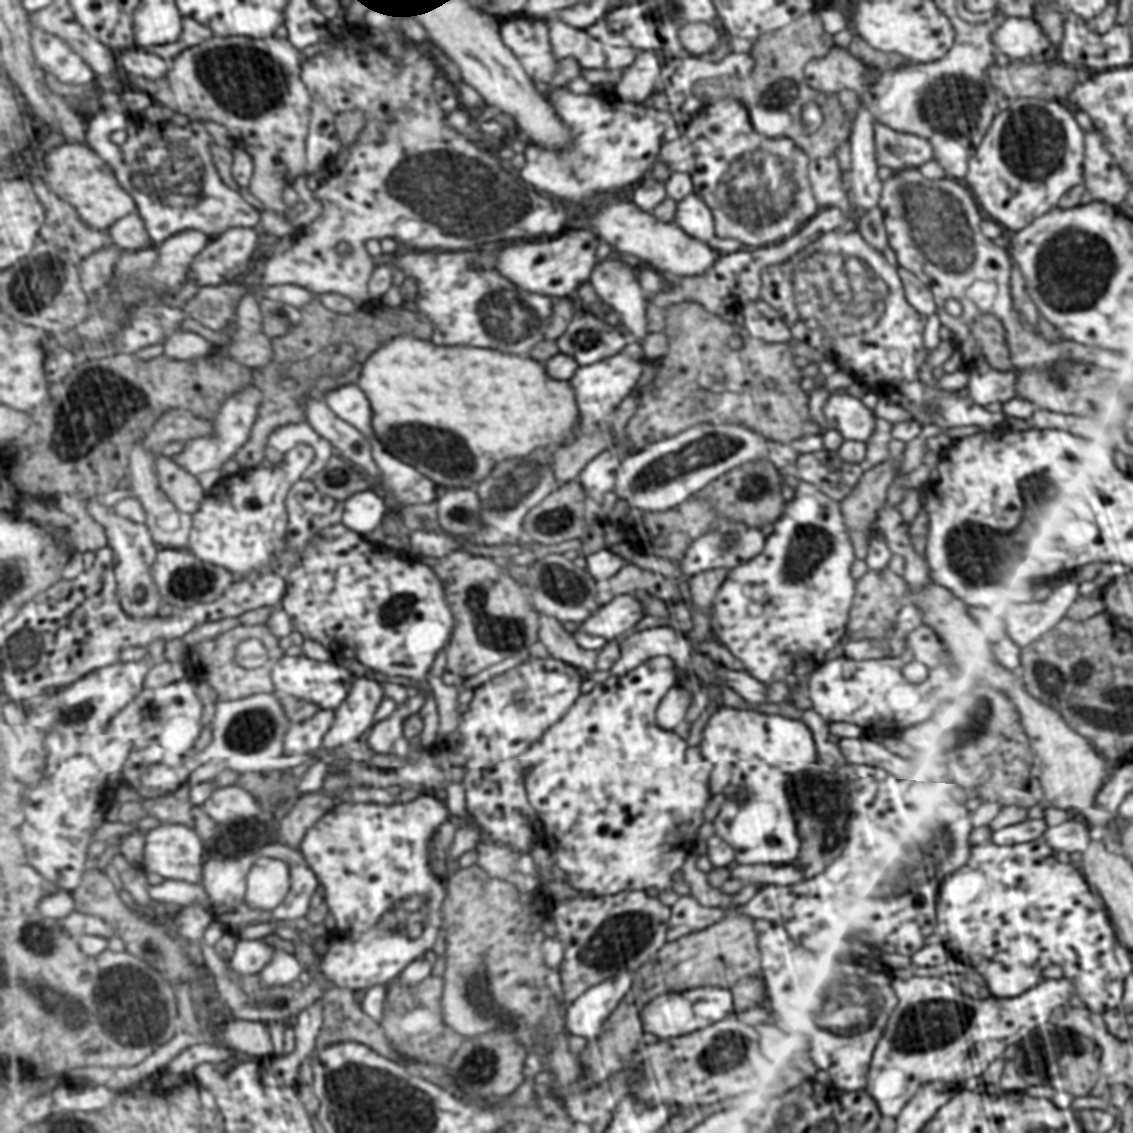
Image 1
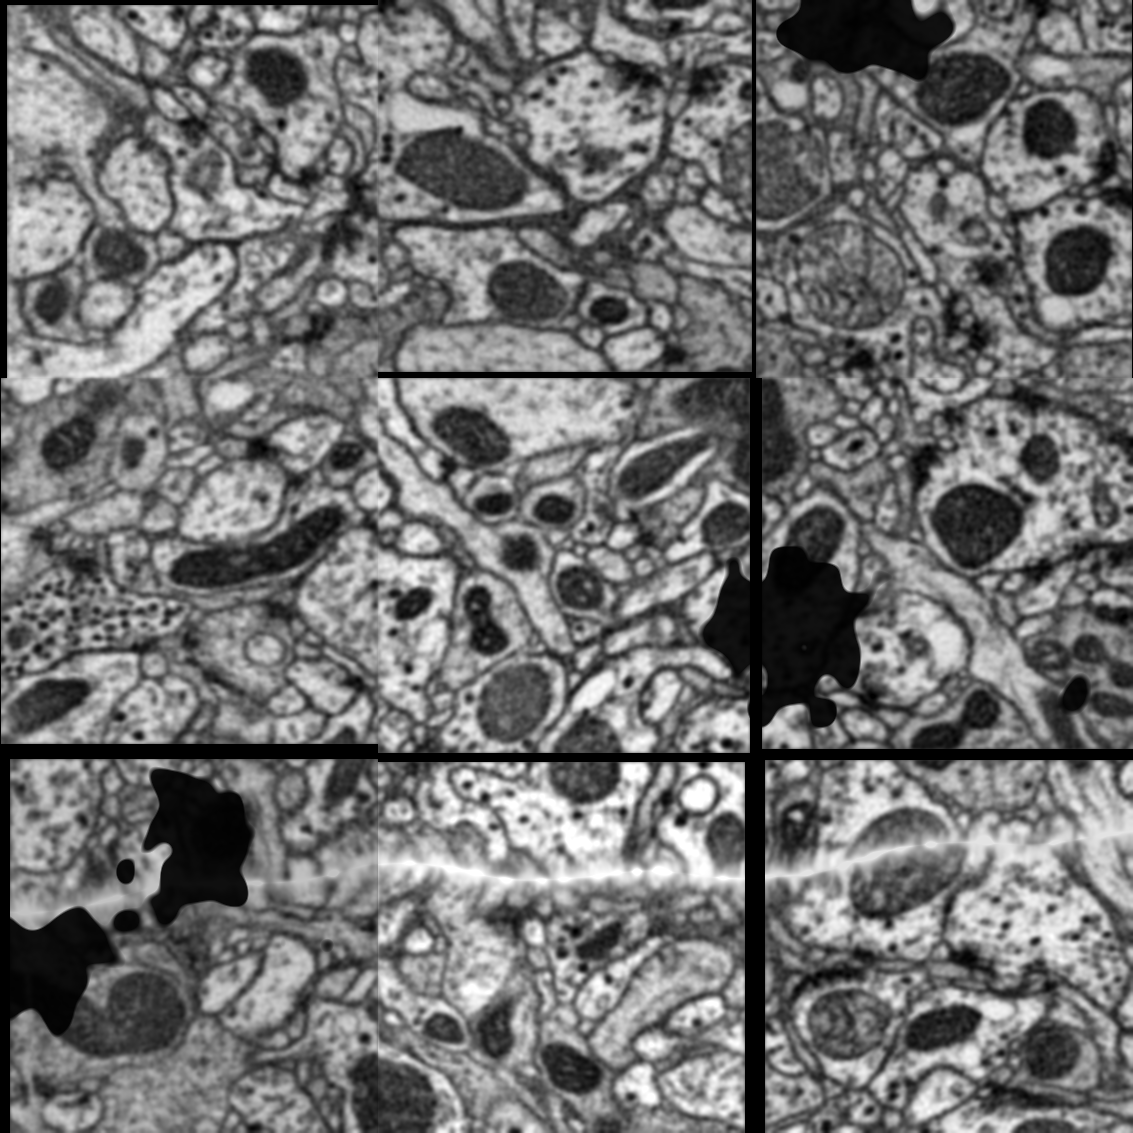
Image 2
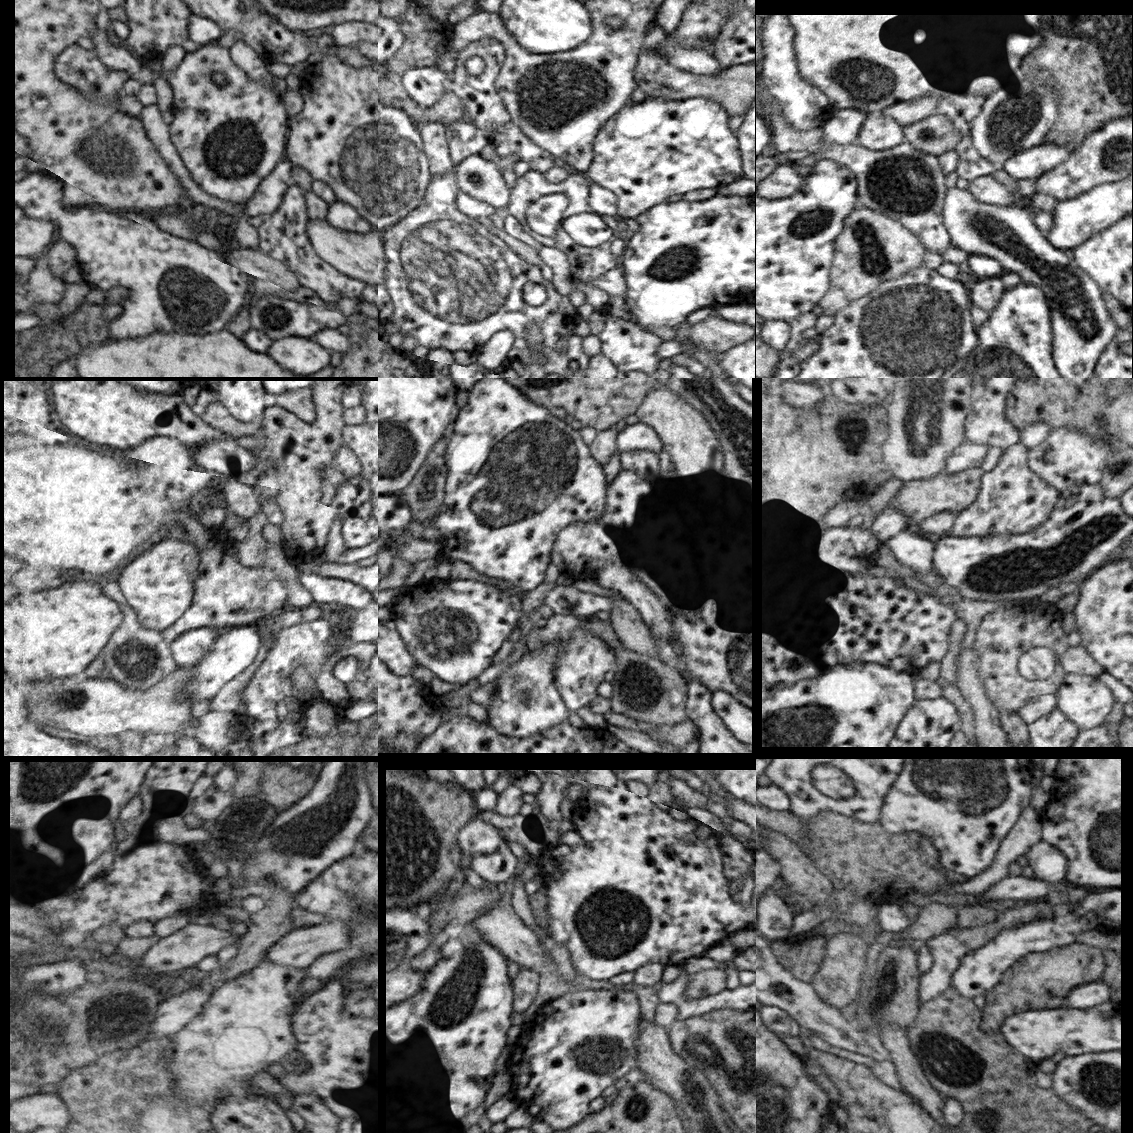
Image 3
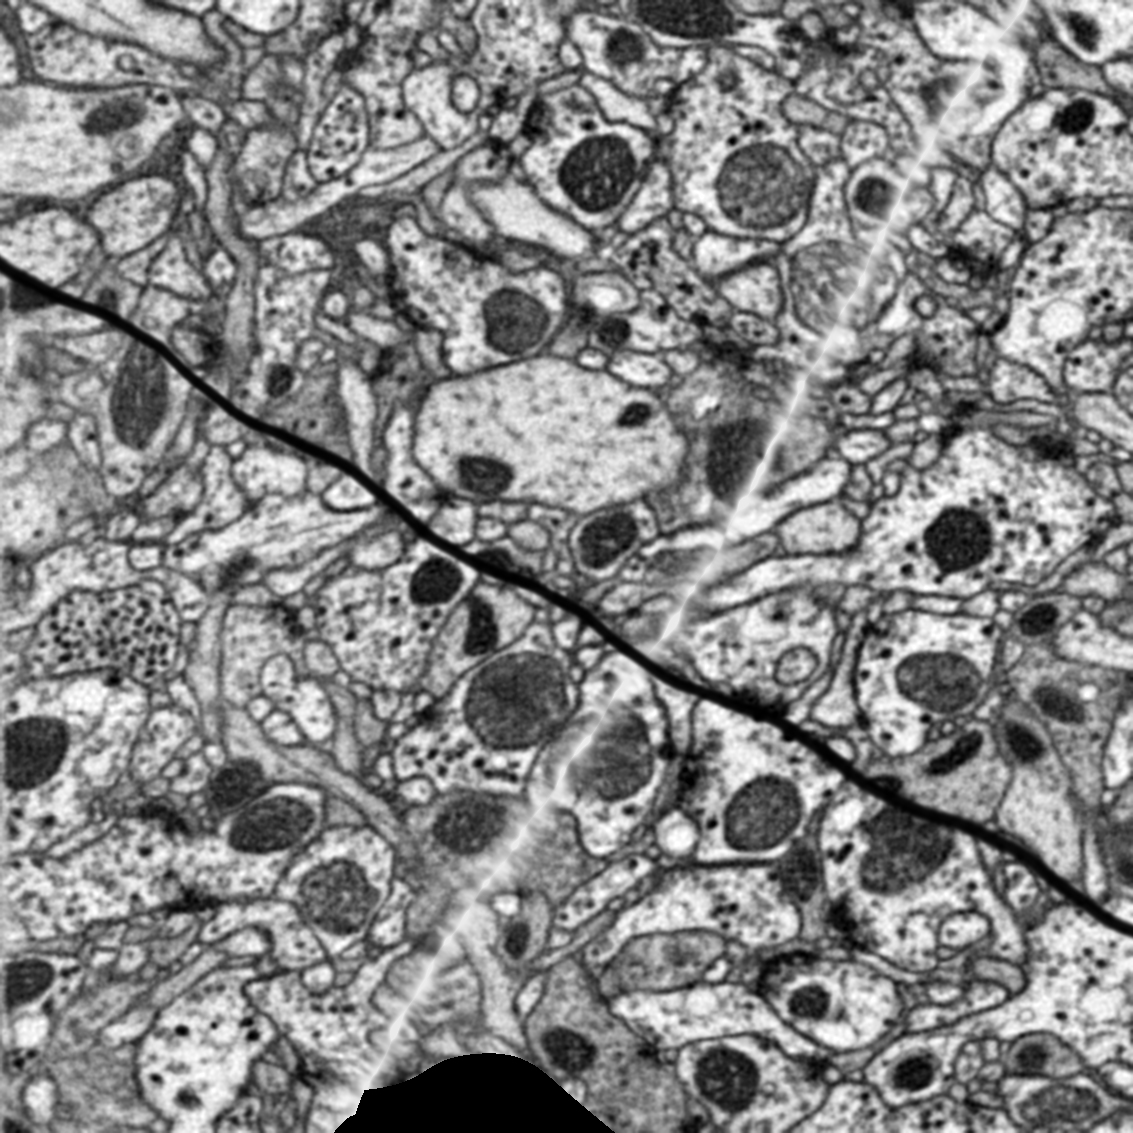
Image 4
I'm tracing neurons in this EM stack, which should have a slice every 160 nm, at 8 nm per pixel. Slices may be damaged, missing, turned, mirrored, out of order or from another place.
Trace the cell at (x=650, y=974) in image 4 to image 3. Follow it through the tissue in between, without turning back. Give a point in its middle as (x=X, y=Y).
(x=1042, y=981)

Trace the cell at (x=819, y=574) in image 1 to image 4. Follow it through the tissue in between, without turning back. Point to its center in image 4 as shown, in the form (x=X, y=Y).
(x=743, y=645)

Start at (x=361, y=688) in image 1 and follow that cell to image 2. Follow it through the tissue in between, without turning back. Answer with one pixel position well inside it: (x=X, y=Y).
(x=340, y=790)

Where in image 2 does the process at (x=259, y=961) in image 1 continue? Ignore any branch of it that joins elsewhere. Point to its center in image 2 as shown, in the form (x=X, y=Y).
(x=223, y=984)

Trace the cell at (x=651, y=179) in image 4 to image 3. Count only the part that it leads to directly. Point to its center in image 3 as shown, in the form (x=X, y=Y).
(x=271, y=195)

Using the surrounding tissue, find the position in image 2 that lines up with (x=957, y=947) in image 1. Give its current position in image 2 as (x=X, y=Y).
(x=963, y=950)

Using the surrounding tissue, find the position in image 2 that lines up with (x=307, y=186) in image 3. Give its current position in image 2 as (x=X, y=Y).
(x=681, y=188)

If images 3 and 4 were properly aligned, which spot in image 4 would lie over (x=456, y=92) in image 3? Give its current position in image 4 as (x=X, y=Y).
(x=855, y=104)

